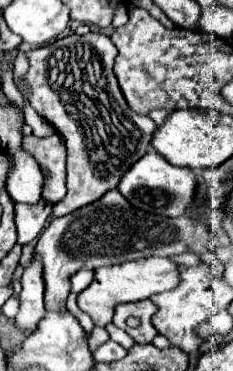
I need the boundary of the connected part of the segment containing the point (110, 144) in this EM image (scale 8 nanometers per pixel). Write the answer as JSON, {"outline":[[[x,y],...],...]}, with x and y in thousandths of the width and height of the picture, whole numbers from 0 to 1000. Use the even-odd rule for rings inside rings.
{"outline":[[[391,84],[373,94],[296,94],[270,105],[245,105],[193,127],[142,132],[116,143],[124,154],[124,197],[116,197],[116,224],[124,224],[124,272],[142,283],[142,294],[193,315],[279,375],[288,385],[288,526],[262,547],[227,553],[227,580],[236,585],[270,585],[313,574],[339,558],[365,558],[399,542],[416,542],[425,531],[442,531],[459,515],[494,509],[511,499],[511,482],[536,472],[536,461],[597,434],[648,396],[648,369],[674,348],[674,337],[639,321],[639,315],[605,315],[588,310],[571,294],[554,294],[494,197],[485,197],[485,164],[494,164],[502,132],[476,111],[468,94],[451,89],[416,89]]]}

